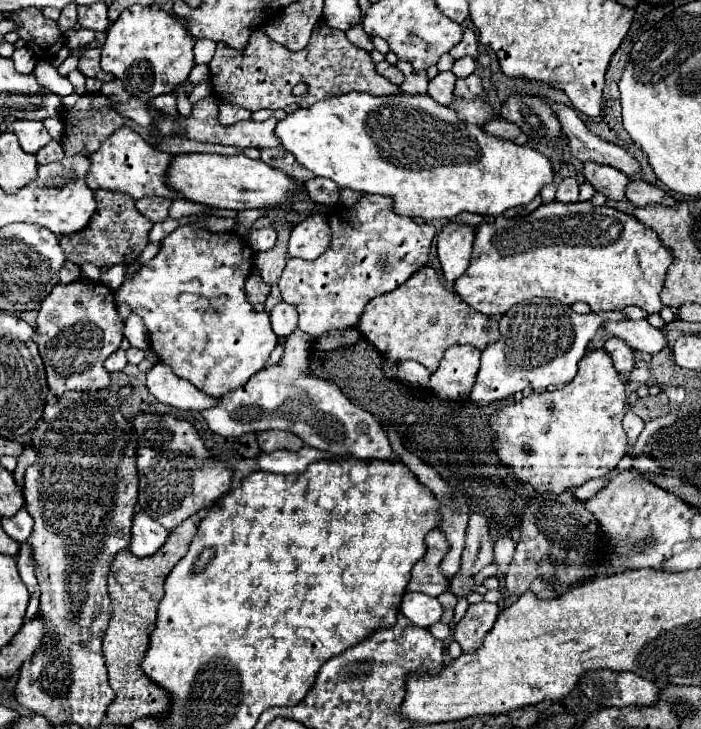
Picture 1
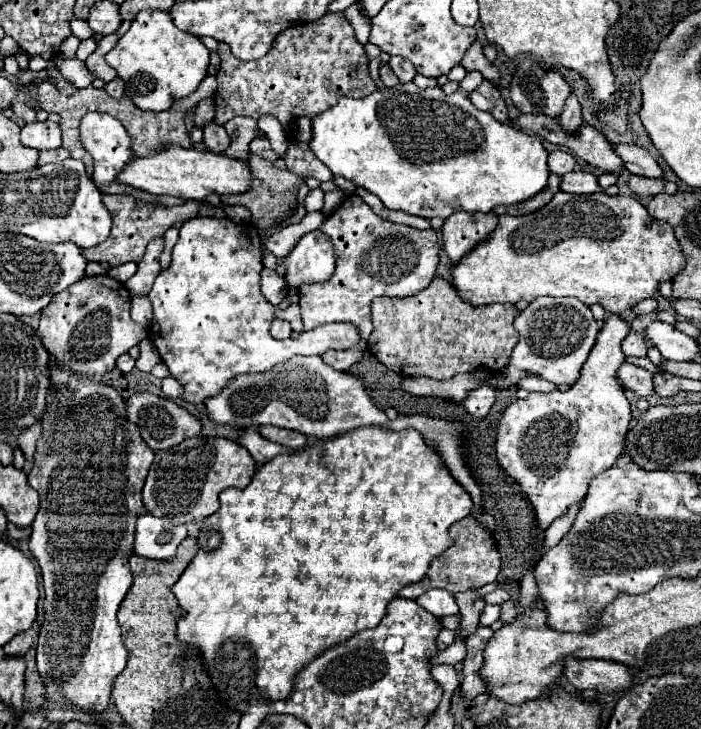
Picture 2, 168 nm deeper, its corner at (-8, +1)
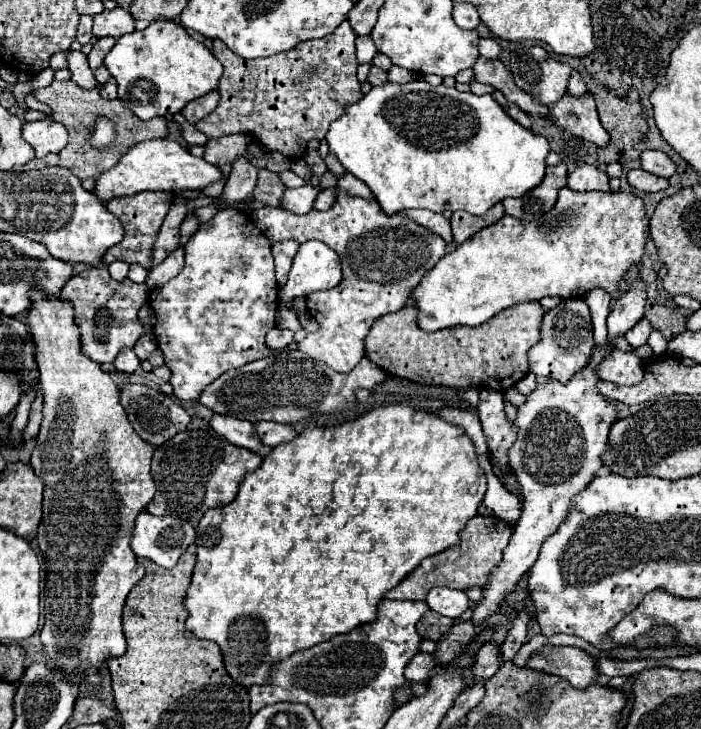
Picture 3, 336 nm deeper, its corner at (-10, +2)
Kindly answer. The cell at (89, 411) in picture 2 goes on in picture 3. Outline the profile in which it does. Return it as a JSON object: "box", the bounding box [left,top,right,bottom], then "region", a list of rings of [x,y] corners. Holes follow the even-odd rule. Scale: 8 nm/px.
{"box":[27,291,155,685],"region":[[[39,291],[31,293],[35,305],[27,315],[31,337],[37,345],[39,383],[45,397],[43,421],[31,453],[31,469],[45,483],[43,519],[37,531],[37,543],[45,555],[45,625],[41,629],[43,655],[65,675],[77,675],[89,685],[101,685],[101,665],[109,657],[121,657],[127,641],[121,629],[121,613],[133,585],[145,575],[131,551],[131,533],[137,515],[155,495],[151,477],[153,445],[143,441],[131,427],[119,401],[119,387],[103,373],[99,363],[81,353],[79,331],[73,323],[73,305],[61,303]]]}

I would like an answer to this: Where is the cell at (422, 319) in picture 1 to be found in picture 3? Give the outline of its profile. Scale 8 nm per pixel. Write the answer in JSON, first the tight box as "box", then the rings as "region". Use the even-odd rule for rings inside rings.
{"box":[365,301,543,391],"region":[[[529,301],[499,311],[491,321],[479,327],[457,325],[427,333],[415,323],[415,303],[407,303],[403,309],[387,313],[373,323],[365,339],[365,357],[391,375],[423,385],[445,385],[455,389],[477,385],[507,391],[529,371],[527,351],[539,339],[541,317],[543,307],[537,301]]]}

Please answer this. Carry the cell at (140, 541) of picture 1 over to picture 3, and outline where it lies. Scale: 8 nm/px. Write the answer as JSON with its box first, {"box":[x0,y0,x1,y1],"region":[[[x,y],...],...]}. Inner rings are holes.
{"box":[131,511,195,569],"region":[[[147,511],[139,513],[131,537],[131,549],[137,557],[147,557],[161,567],[171,569],[179,555],[195,541],[191,523],[177,517],[155,517]]]}

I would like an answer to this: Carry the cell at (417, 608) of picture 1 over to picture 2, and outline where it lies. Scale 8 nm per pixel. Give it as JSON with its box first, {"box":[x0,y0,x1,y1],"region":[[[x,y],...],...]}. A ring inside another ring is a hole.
{"box":[417,588,459,618],"region":[[[439,588],[427,590],[423,596],[417,598],[417,604],[423,606],[427,612],[431,612],[437,618],[459,614],[459,608],[457,608],[453,594],[447,590],[439,590]]]}

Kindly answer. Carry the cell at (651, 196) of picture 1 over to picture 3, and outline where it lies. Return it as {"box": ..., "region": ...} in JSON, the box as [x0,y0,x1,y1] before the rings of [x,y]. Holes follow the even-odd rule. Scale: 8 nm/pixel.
{"box":[627,169,659,193],"region":[[[631,169],[631,171],[627,173],[627,181],[629,181],[631,187],[635,187],[635,189],[639,189],[639,191],[645,191],[645,193],[659,191],[659,187],[657,187],[659,177],[657,177],[657,175],[651,175],[651,173],[643,171],[643,169]]]}

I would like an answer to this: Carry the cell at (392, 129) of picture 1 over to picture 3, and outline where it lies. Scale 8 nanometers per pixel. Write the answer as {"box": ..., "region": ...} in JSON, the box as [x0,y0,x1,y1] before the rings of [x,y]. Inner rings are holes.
{"box":[325,81,549,215],"region":[[[411,81],[411,83],[405,83],[405,85],[399,85],[399,83],[385,83],[381,87],[373,87],[361,101],[357,103],[351,103],[345,107],[345,113],[335,119],[327,131],[327,137],[325,137],[327,145],[329,145],[329,153],[335,155],[339,159],[339,163],[351,173],[355,175],[357,179],[361,179],[375,195],[375,199],[379,201],[381,209],[389,215],[401,211],[401,209],[429,209],[433,213],[443,213],[443,211],[467,211],[471,215],[485,215],[495,203],[503,201],[505,197],[523,197],[527,191],[535,189],[535,185],[539,185],[545,177],[545,159],[547,159],[547,153],[549,153],[549,143],[543,135],[539,133],[533,133],[525,127],[521,127],[519,123],[515,123],[501,105],[495,103],[495,99],[491,95],[473,95],[471,91],[469,93],[461,93],[457,91],[455,87],[445,87],[445,85],[439,85],[439,87],[433,87],[425,81]]]}

